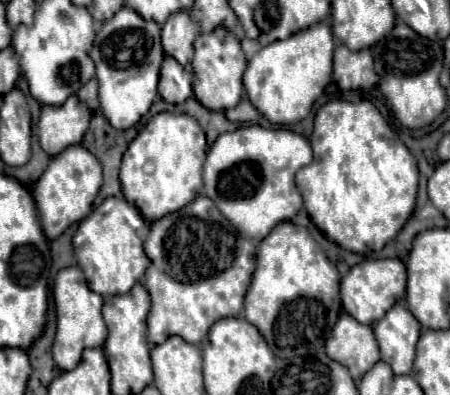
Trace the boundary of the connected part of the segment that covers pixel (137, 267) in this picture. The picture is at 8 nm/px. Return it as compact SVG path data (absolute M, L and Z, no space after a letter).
M115 197L105 199L79 223L79 229L73 235L73 250L89 287L99 295L127 293L143 277L151 263L143 251L143 237L125 221Z

